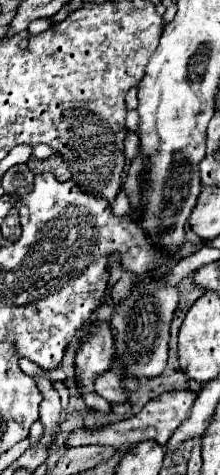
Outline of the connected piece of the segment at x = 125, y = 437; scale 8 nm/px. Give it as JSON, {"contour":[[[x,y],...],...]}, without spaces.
{"contour":[[[169,391],[169,393],[163,393],[155,399],[151,399],[135,417],[131,419],[125,419],[125,421],[119,421],[115,425],[109,425],[105,429],[99,429],[99,431],[85,431],[85,429],[77,429],[75,433],[69,435],[67,439],[67,445],[69,447],[75,447],[75,445],[93,445],[93,443],[99,443],[99,445],[111,445],[111,447],[121,447],[123,443],[137,443],[137,441],[147,441],[147,439],[153,439],[161,445],[167,443],[169,435],[189,417],[191,413],[191,407],[193,407],[193,401],[197,399],[197,393],[195,391]]]}

